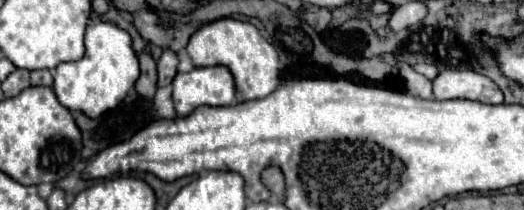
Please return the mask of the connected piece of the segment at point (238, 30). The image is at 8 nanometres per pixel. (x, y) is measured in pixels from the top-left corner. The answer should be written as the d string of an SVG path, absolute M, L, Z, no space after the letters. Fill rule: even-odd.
M224 17L218 21L206 23L190 37L186 51L194 67L210 67L210 65L230 67L236 79L236 91L240 95L240 101L266 97L276 89L280 81L278 79L278 53L250 21Z

